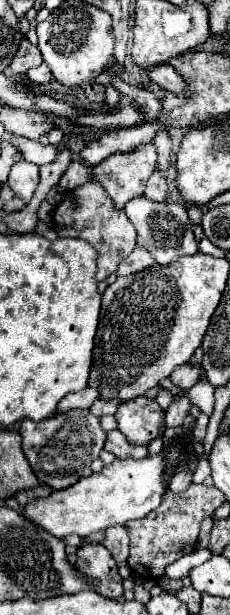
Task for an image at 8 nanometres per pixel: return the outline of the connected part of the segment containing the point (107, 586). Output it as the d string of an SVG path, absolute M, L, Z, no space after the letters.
M83 543L77 549L77 569L101 583L97 589L101 595L111 599L123 597L123 579L117 571L115 559L103 543Z

